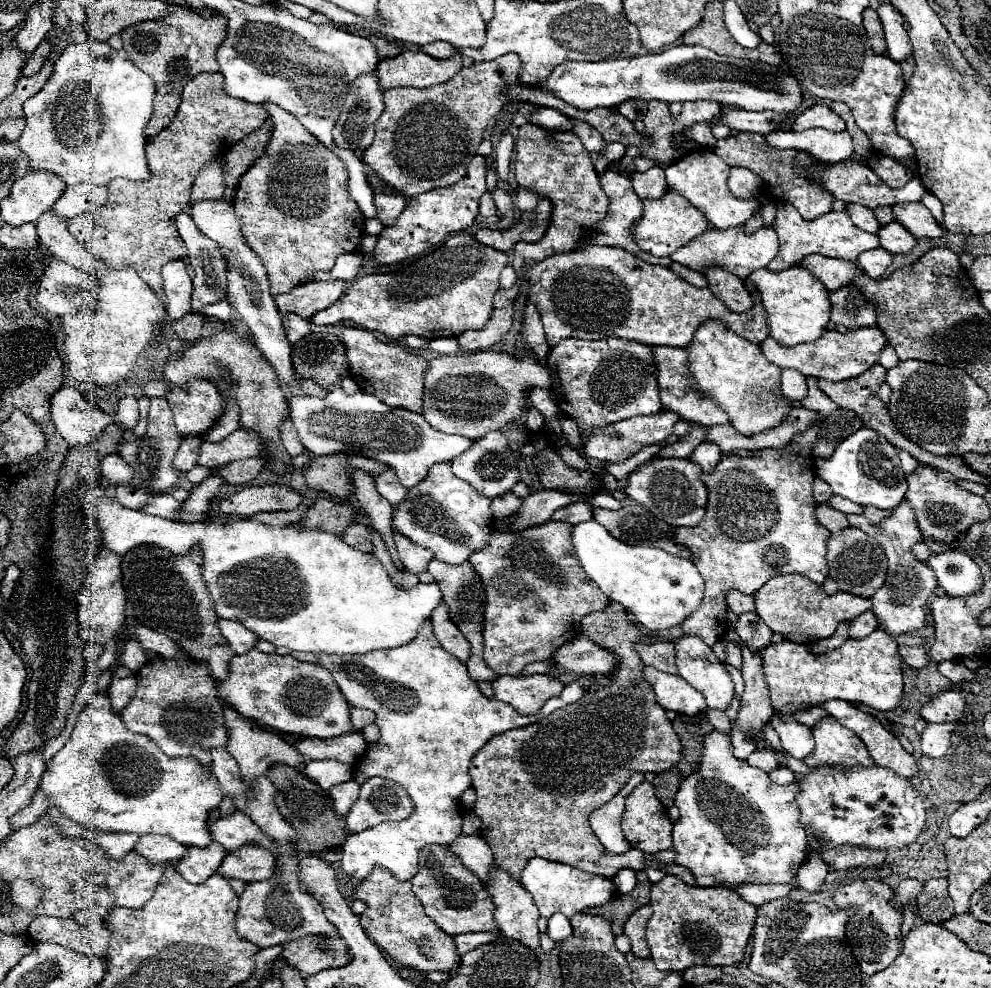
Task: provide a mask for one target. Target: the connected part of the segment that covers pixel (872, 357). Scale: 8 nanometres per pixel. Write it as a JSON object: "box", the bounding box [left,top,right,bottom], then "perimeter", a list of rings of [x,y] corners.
{"box":[761,325,885,381],"perimeter":[[[873,325],[873,327],[861,327],[861,329],[847,329],[845,333],[839,333],[837,329],[827,329],[817,341],[795,345],[795,347],[783,347],[781,343],[775,343],[775,339],[767,337],[761,343],[763,355],[767,357],[769,363],[779,365],[779,367],[791,367],[801,371],[805,377],[823,377],[829,381],[843,381],[843,379],[853,379],[873,367],[879,361],[881,349],[885,347],[885,335],[883,331]]]}

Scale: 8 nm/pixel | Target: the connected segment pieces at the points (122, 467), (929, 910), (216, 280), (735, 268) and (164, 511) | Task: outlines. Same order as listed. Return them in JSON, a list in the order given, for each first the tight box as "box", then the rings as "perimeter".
[{"box":[103,453,133,487],"perimeter":[[[117,453],[107,455],[103,459],[103,475],[117,487],[117,485],[125,485],[129,483],[129,479],[133,477],[133,467],[127,465]]]},{"box":[917,879,955,923],"perimeter":[[[931,879],[917,895],[917,913],[925,923],[945,923],[955,915],[953,901],[947,895],[947,879]]]},{"box":[175,213,227,309],"perimeter":[[[187,213],[175,217],[177,231],[189,249],[189,263],[195,269],[193,277],[193,301],[191,307],[199,309],[225,299],[227,269],[219,247],[205,235],[201,235]]]},{"box":[671,227,779,279],"perimeter":[[[741,227],[735,229],[727,229],[727,231],[719,231],[719,229],[709,229],[703,235],[695,237],[691,243],[687,243],[685,247],[677,249],[671,259],[695,269],[695,271],[703,271],[703,267],[711,267],[711,265],[719,265],[731,273],[735,273],[741,279],[747,279],[749,273],[753,273],[755,269],[767,267],[767,263],[771,263],[771,259],[777,255],[779,251],[779,243],[777,243],[777,235],[773,229],[759,229],[753,235],[745,235]]]},{"box":[141,493,181,519],"perimeter":[[[159,493],[159,495],[153,497],[151,503],[145,503],[145,505],[141,507],[141,511],[147,513],[147,515],[157,515],[157,517],[175,519],[179,507],[181,507],[181,503],[179,503],[171,493]]]}]

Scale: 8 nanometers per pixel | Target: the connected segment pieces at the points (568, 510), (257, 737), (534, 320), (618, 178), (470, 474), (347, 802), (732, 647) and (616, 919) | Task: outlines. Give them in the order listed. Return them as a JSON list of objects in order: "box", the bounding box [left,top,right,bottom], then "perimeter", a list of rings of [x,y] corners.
[{"box":[551,501,593,525],"perimeter":[[[585,501],[571,503],[551,515],[551,521],[563,521],[563,523],[571,523],[571,525],[581,523],[581,521],[589,521],[589,519],[593,519],[593,513],[591,513],[589,503],[585,503]]]},{"box":[225,703,303,781],"perimeter":[[[225,703],[225,725],[231,733],[231,739],[229,739],[229,747],[227,751],[235,757],[235,761],[239,763],[239,769],[241,769],[241,775],[245,781],[253,781],[257,775],[265,775],[267,773],[267,767],[271,763],[285,763],[285,765],[291,765],[295,767],[297,771],[303,773],[303,763],[301,763],[301,755],[299,751],[295,751],[287,741],[283,741],[277,733],[271,733],[271,731],[265,731],[261,727],[257,727],[255,723],[251,723],[249,719],[245,719],[243,715],[239,715],[231,705]]]},{"box":[523,303,551,363],"perimeter":[[[531,303],[525,305],[525,331],[523,331],[523,337],[527,341],[527,345],[531,347],[533,353],[537,353],[539,361],[545,363],[547,359],[547,353],[551,347],[547,347],[545,343],[545,337],[543,337],[543,325],[541,325],[541,319],[535,311],[535,307]]]},{"box":[579,169,673,267],"perimeter":[[[607,169],[607,171],[603,173],[603,177],[601,177],[601,187],[603,187],[603,191],[605,191],[607,197],[609,197],[609,213],[607,213],[607,217],[603,219],[603,223],[601,223],[597,229],[593,229],[587,239],[583,239],[583,241],[579,243],[579,247],[587,247],[587,245],[611,245],[611,247],[621,247],[621,249],[625,249],[625,251],[631,251],[633,255],[637,255],[637,257],[643,259],[643,261],[669,267],[669,265],[673,263],[669,257],[653,257],[653,255],[647,255],[645,251],[639,251],[639,247],[637,247],[637,243],[635,243],[635,239],[633,239],[633,227],[635,227],[635,223],[639,221],[639,217],[643,215],[643,211],[641,211],[641,209],[643,209],[643,203],[641,203],[641,199],[635,195],[635,191],[633,191],[633,187],[631,187],[629,175],[627,175],[627,173],[617,173],[617,171]]]},{"box":[451,431,519,499],"perimeter":[[[491,431],[483,439],[475,441],[463,455],[459,455],[455,461],[451,461],[451,467],[459,479],[471,483],[481,495],[491,497],[491,499],[511,491],[513,485],[519,481],[515,451],[509,447],[507,437],[501,431]]]},{"box":[329,779,359,815],"perimeter":[[[355,779],[347,781],[347,783],[339,783],[339,785],[333,785],[329,789],[331,797],[333,797],[333,803],[335,803],[335,811],[339,815],[347,815],[347,811],[351,809],[351,805],[355,803],[355,799],[359,797],[359,783]]]},{"box":[727,643,743,671],"perimeter":[[[727,643],[727,663],[737,667],[741,671],[743,665],[743,657],[741,657],[741,647],[735,643]]]},{"box":[587,871,651,935],"perimeter":[[[639,871],[637,887],[631,893],[615,893],[605,905],[589,907],[587,913],[607,919],[613,927],[613,933],[619,935],[619,933],[623,933],[623,925],[629,919],[629,915],[635,909],[649,903],[649,891],[651,891],[651,881],[647,879],[645,871]]]}]

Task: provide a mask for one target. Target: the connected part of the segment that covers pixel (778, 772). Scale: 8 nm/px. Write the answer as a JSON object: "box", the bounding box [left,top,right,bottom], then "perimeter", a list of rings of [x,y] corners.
{"box":[769,765,795,785],"perimeter":[[[779,765],[775,771],[769,773],[769,779],[771,779],[773,783],[779,783],[779,785],[789,785],[789,783],[795,781],[795,775],[793,775],[793,771],[791,771],[789,767]]]}

